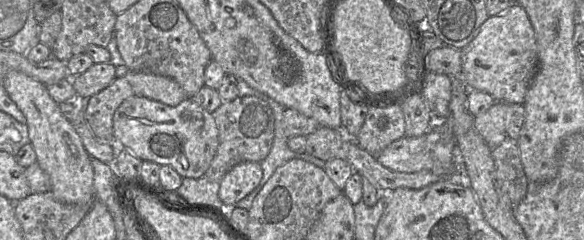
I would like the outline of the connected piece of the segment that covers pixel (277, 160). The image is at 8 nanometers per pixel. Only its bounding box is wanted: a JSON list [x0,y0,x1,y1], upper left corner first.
[235,80,325,210]

